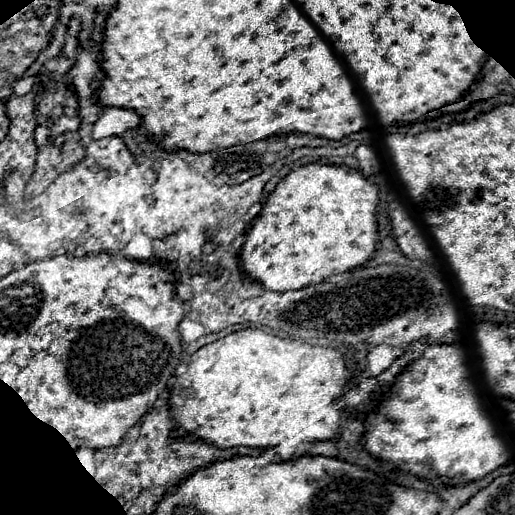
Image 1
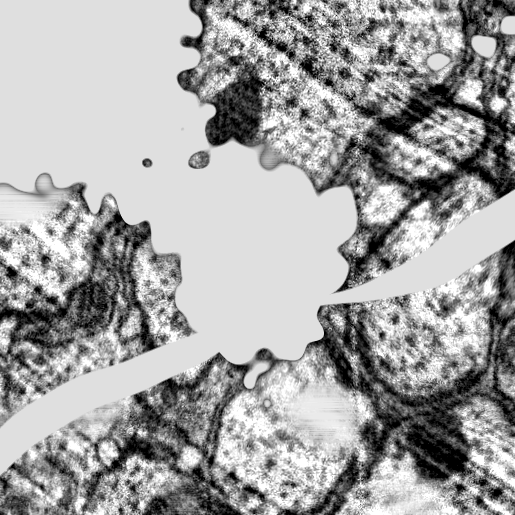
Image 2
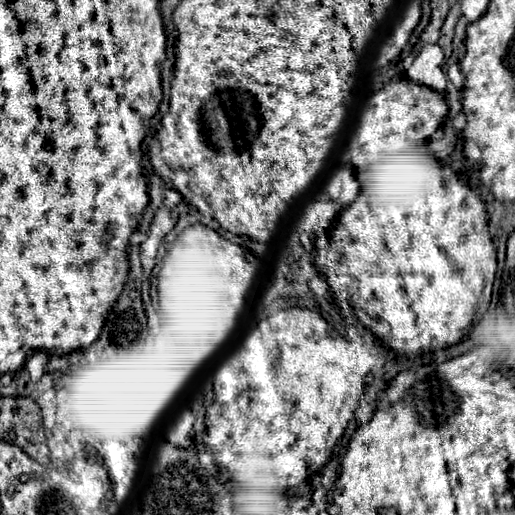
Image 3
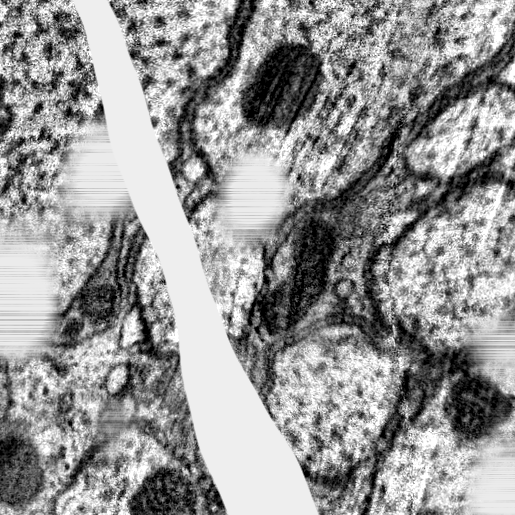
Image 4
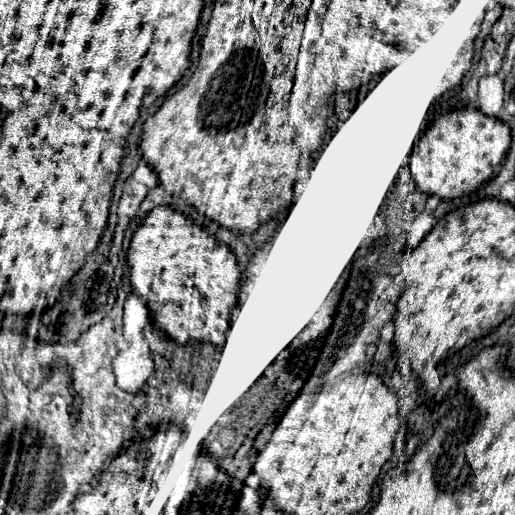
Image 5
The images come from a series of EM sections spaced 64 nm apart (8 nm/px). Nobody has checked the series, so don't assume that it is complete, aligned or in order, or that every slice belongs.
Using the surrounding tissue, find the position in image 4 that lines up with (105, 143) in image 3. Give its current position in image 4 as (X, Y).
(152, 94)

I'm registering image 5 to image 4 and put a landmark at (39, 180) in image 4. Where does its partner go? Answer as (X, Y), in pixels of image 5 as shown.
(36, 162)

